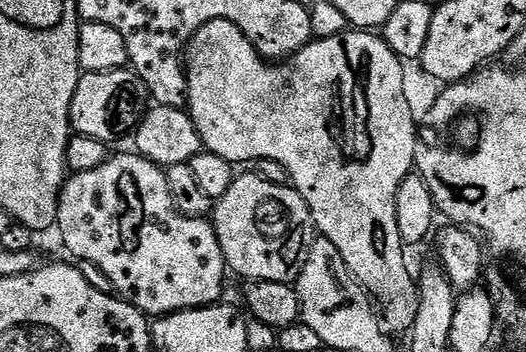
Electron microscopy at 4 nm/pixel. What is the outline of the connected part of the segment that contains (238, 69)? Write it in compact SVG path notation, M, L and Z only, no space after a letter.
M216 19L204 23L200 31L190 40L184 54L184 68L186 70L186 105L194 121L196 131L200 135L205 152L220 155L220 159L228 159L235 163L251 161L257 163L264 159L272 159L284 167L290 176L290 185L304 199L308 211L314 220L315 230L326 237L340 251L340 259L348 267L348 271L356 278L358 284L366 290L372 298L373 304L380 310L380 320L391 334L409 334L412 323L416 323L416 307L418 306L418 282L415 274L410 274L410 265L406 262L407 250L400 239L400 227L396 227L396 191L406 177L411 176L416 165L418 155L419 126L408 109L407 100L404 99L402 58L397 57L388 47L388 43L374 31L347 31L339 37L320 37L311 39L300 52L292 54L284 61L271 63L256 51L252 41L249 41L236 27L234 22Z

